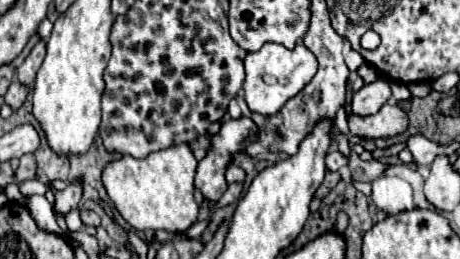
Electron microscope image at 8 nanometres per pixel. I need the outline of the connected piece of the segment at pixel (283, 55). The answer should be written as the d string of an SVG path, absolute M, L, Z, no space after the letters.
M269 42L261 50L249 52L245 56L245 74L247 74L243 84L245 102L251 112L273 116L287 104L287 100L291 100L305 88L305 84L315 76L315 72L317 72L317 58L305 48L303 42L297 44L297 48L293 50Z

